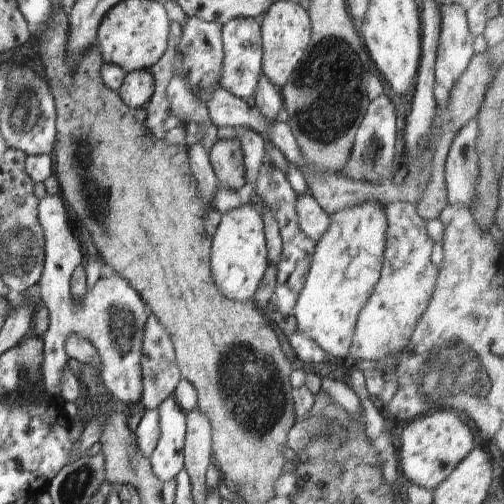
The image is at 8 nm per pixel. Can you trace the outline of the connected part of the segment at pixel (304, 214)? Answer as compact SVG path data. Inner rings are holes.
M309 191L297 196L295 210L300 230L318 243L329 227L330 215L320 208Z

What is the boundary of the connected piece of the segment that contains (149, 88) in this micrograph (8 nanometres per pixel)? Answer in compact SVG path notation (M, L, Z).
M147 69L126 74L117 94L130 110L145 107L155 90L154 80Z

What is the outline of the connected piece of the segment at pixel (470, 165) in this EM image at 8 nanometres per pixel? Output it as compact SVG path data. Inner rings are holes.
M469 120L454 137L445 166L447 202L469 206L475 197L475 184L479 175L479 158L476 152L479 124Z

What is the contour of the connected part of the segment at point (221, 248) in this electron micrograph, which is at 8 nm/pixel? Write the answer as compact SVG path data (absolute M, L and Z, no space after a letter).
M251 203L224 213L211 240L211 276L217 290L225 298L234 301L247 302L253 299L269 266L261 214L254 210Z

